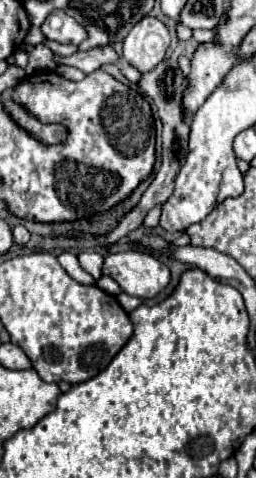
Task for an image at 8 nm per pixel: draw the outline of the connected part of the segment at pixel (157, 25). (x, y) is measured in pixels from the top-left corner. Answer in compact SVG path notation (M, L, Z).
M145 16L123 40L123 60L141 72L155 68L169 48L169 32L165 24L153 16Z

